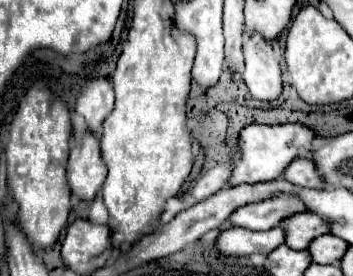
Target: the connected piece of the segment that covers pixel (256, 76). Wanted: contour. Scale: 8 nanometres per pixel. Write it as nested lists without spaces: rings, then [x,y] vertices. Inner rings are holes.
[[[259,35],[247,37],[243,53],[245,53],[245,69],[241,77],[249,87],[251,95],[265,103],[279,99],[283,91],[281,67],[279,61],[275,59],[271,43],[263,41]]]

